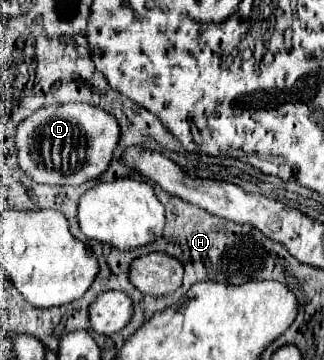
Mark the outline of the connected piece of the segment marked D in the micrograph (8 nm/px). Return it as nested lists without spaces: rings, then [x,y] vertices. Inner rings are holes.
[[[91,103],[49,105],[27,117],[17,129],[17,157],[21,169],[39,183],[81,185],[105,173],[119,145],[121,129],[113,113]]]

